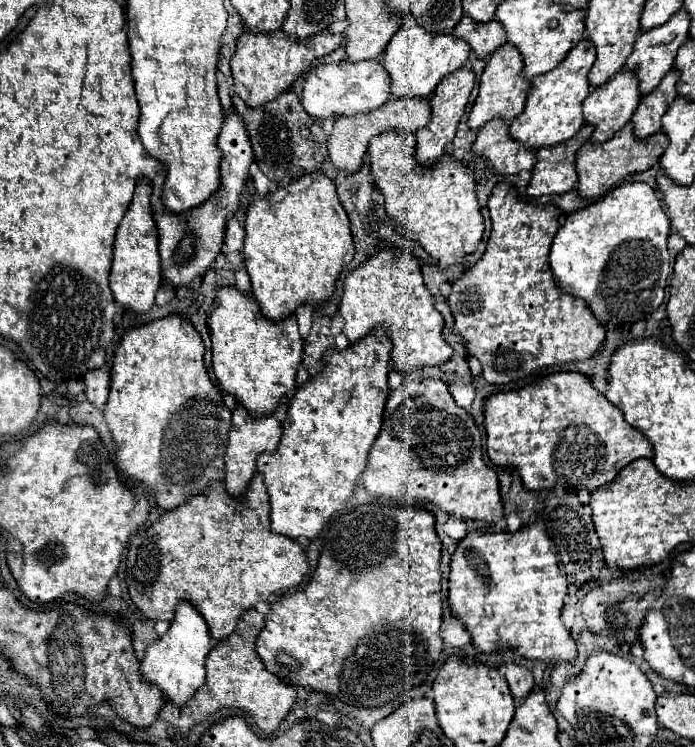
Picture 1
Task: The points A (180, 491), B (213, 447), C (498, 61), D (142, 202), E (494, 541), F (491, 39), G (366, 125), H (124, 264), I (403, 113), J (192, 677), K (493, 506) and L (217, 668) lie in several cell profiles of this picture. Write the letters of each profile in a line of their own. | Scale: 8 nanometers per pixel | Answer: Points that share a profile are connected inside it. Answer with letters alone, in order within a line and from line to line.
A B
C
D H
E
F
G I
J
K
L

